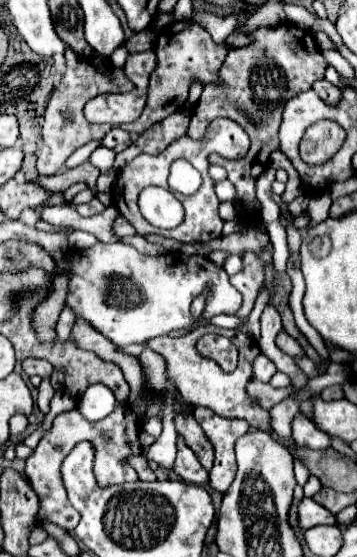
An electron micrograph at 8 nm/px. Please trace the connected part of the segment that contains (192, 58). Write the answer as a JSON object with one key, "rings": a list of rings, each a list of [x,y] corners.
{"rings":[[[172,22],[168,28],[162,30],[162,34],[156,40],[156,56],[158,56],[158,68],[150,74],[150,88],[148,88],[148,100],[144,106],[142,116],[126,124],[128,132],[142,134],[162,118],[168,118],[176,110],[184,108],[188,100],[188,92],[192,82],[200,82],[202,86],[208,84],[220,84],[220,64],[224,64],[226,48],[222,44],[216,44],[210,34],[196,22]]]}

